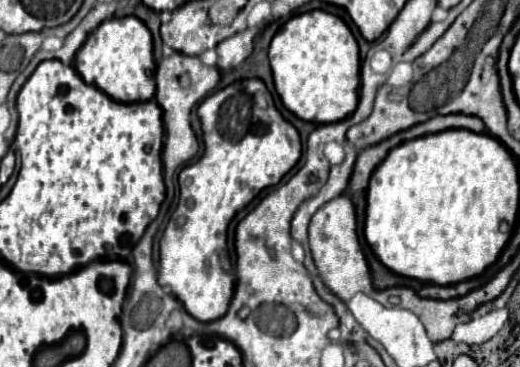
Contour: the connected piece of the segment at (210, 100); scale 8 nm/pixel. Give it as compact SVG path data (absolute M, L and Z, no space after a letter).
M238 80L230 86L212 92L200 106L198 118L202 126L204 154L180 170L178 186L180 200L174 210L162 240L160 240L160 270L158 282L162 288L170 288L186 308L190 316L200 322L212 322L226 314L230 298L234 294L234 282L224 264L220 264L220 252L226 248L226 230L234 214L246 208L264 188L276 186L282 176L300 160L302 144L296 128L286 122L274 106L270 92L262 80Z

